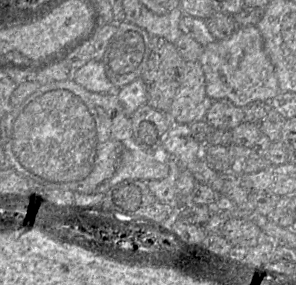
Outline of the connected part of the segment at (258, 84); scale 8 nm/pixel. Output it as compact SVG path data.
M257 26L238 27L228 38L204 46L199 62L212 100L229 100L238 107L251 102L269 103L279 92L278 78Z

